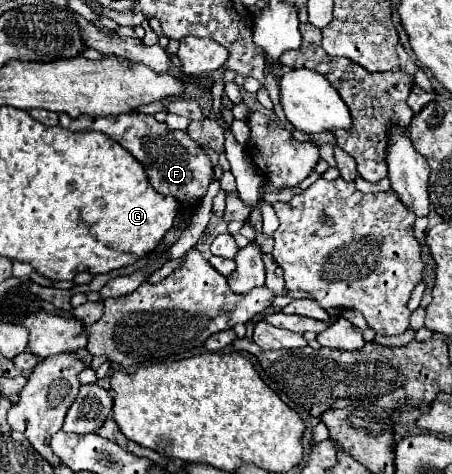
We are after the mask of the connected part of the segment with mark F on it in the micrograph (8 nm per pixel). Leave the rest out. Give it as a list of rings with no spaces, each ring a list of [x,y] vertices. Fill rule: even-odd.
[[[122,113],[116,117],[78,117],[78,119],[60,115],[60,125],[70,131],[100,131],[112,137],[138,163],[142,163],[150,185],[158,193],[172,195],[180,203],[182,213],[184,213],[184,205],[186,205],[186,213],[192,213],[204,199],[210,181],[214,181],[214,167],[202,145],[196,145],[196,141],[188,137],[188,131],[170,131],[166,123],[156,121],[152,115]]]

